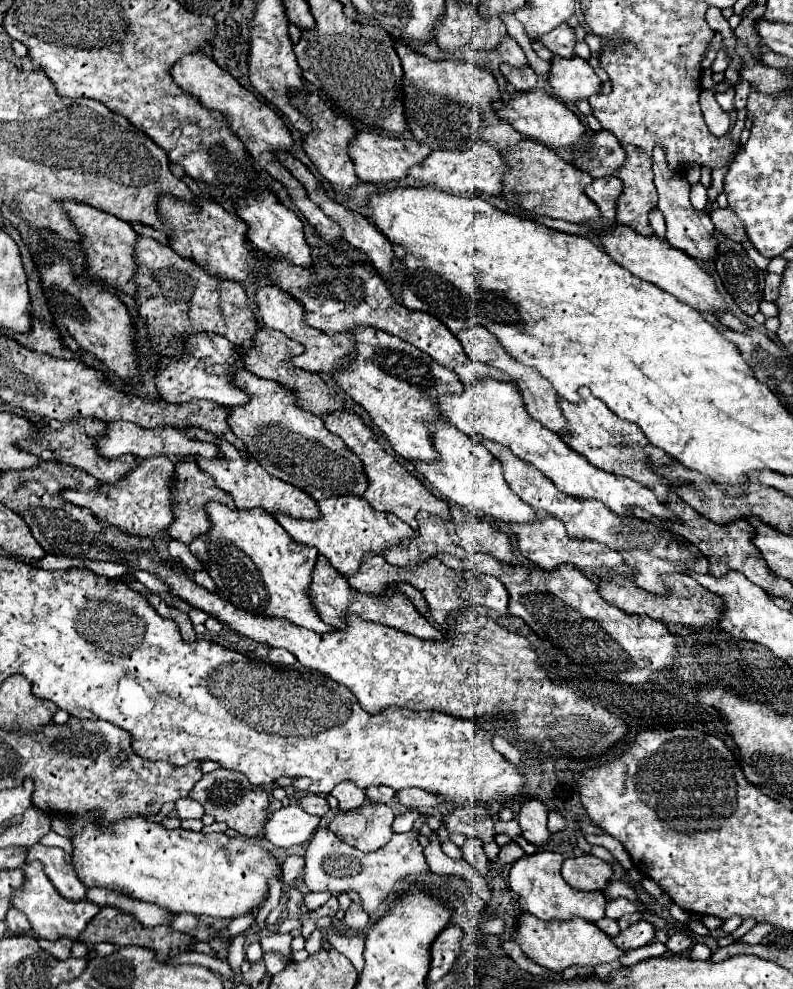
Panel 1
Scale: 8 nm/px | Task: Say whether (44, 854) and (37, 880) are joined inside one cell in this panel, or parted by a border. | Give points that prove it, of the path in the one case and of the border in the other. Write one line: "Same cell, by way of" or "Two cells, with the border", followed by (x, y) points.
Two cells, with the border (26, 862), (40, 861), (43, 864), (44, 872), (47, 874), (48, 879), (50, 879), (55, 889), (64, 898), (74, 902), (86, 900)

